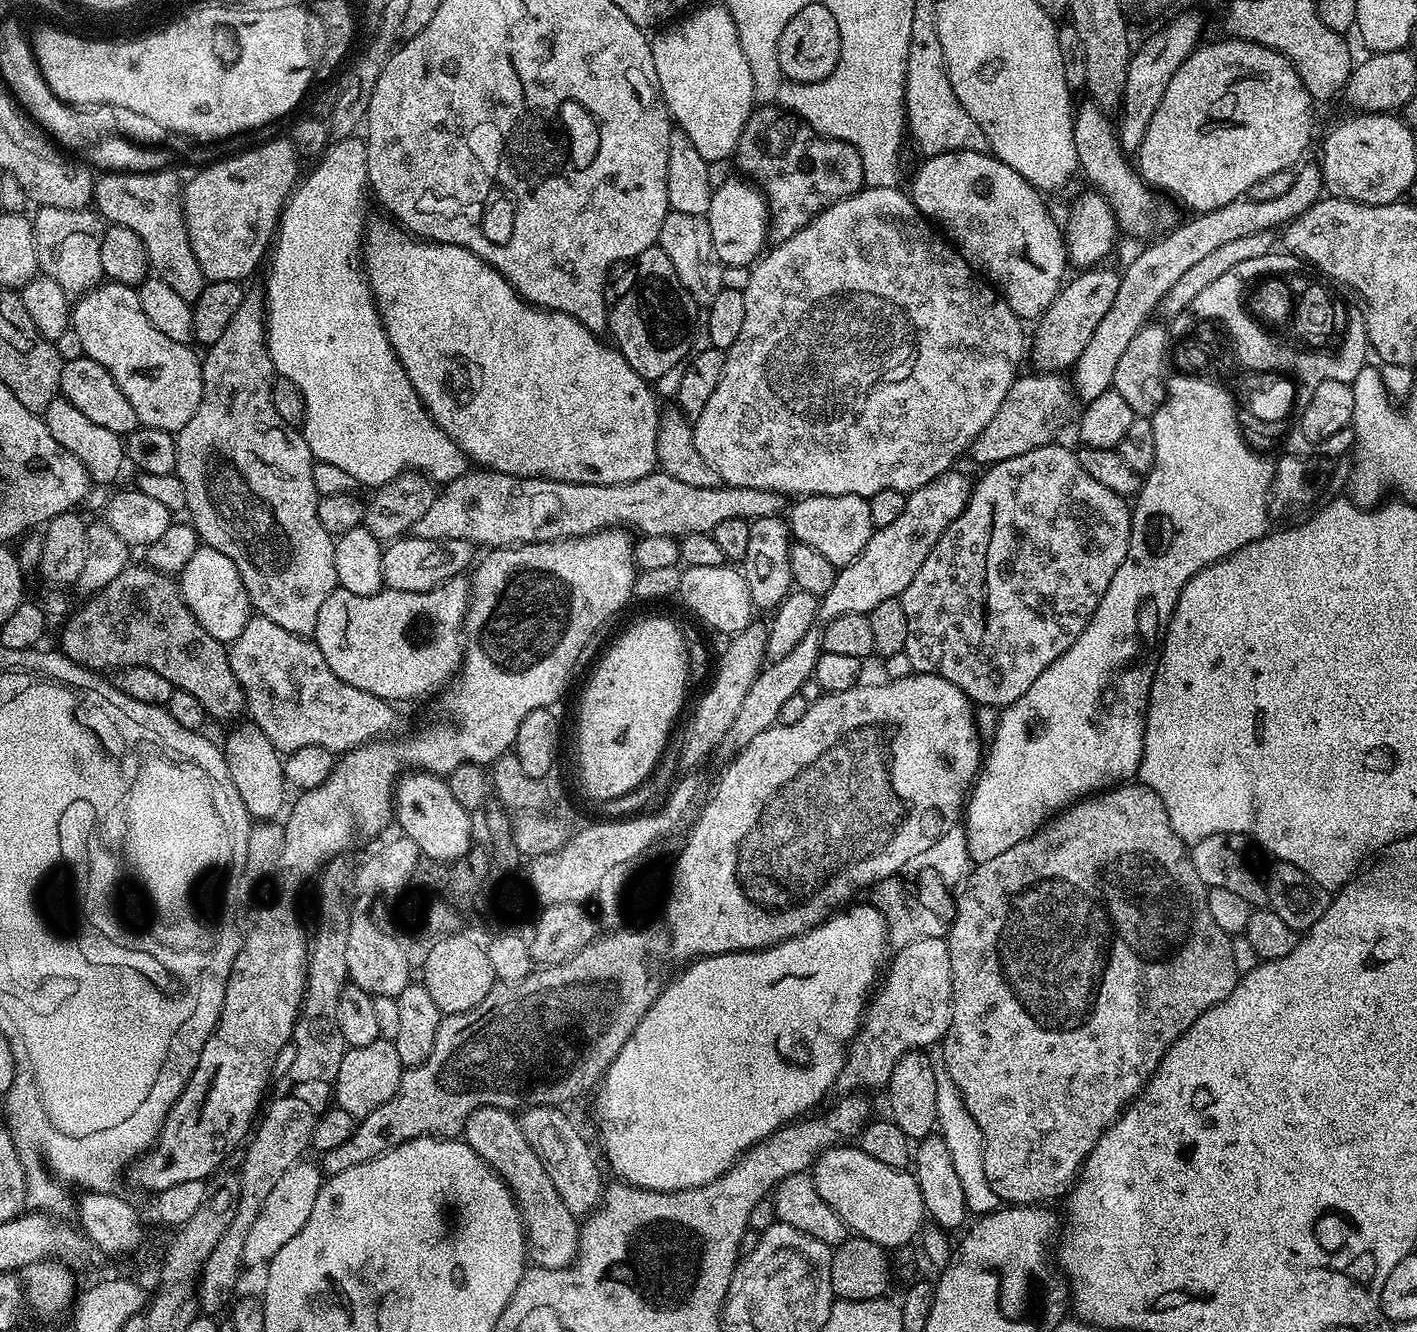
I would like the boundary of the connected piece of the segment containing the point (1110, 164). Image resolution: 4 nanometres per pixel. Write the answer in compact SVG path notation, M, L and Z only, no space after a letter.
M1090 98L1085 104L1075 109L1072 118L1074 146L1080 159L1082 176L1089 180L1091 187L1105 196L1108 205L1114 210L1119 231L1128 236L1153 235L1152 227L1156 224L1156 212L1152 209L1153 189L1145 182L1139 171L1127 164L1125 153L1120 151L1120 141L1116 138L1116 124L1109 113L1100 108Z

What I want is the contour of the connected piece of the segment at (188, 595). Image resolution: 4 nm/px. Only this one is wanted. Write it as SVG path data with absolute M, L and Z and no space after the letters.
M207 546L197 548L194 558L186 562L186 566L178 573L180 597L194 614L194 618L206 630L206 634L214 637L219 644L228 646L246 630L246 622L253 615L252 603L248 600L246 586L238 574L238 566L226 558L226 554L218 554L218 550Z

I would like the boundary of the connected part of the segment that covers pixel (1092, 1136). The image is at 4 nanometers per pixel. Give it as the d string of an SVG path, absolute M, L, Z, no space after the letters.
M1124 782L1115 788L1085 796L1083 800L1077 800L1075 804L1068 805L1067 808L1047 821L1040 831L1032 836L1027 836L1022 842L1018 842L1018 846L1010 846L1010 850L1006 850L1006 854L998 854L998 858L990 858L990 862L982 862L973 867L968 877L968 883L963 885L956 901L956 917L951 921L946 932L948 949L950 950L950 970L952 971L952 1021L948 1027L948 1033L944 1035L942 1041L942 1049L944 1048L942 1067L950 1074L954 1086L958 1086L958 1090L966 1102L966 1110L970 1110L974 1122L978 1122L978 1130L982 1130L986 1182L990 1182L994 1194L998 1194L998 1198L1005 1205L1036 1206L1041 1202L1052 1202L1048 1200L1054 1199L1055 1196L1061 1195L1060 1197L1063 1197L1071 1189L1076 1177L1079 1176L1085 1158L1090 1154L1090 1150L1094 1150L1100 1135L1140 1095L1140 1091L1148 1083L1152 1073L1155 1072L1164 1055L1170 1050L1172 1043L1186 1030L1190 1030L1190 1026L1194 1026L1194 1022L1202 1013L1213 1008L1218 1002L1225 1000L1230 994L1230 990L1234 990L1238 973L1235 968L1234 950L1232 949L1233 937L1227 936L1214 923L1208 905L1208 889L1208 885L1202 882L1202 878L1198 878L1198 870L1194 870L1192 857L1185 841L1180 840L1178 834L1174 834L1174 830L1170 826L1170 818L1166 814L1166 806L1162 806L1160 796L1139 782Z

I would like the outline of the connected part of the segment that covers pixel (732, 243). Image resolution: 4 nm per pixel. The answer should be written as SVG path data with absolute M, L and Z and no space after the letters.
M739 179L724 180L721 184L719 181L715 185L707 215L710 238L714 238L714 254L718 254L721 264L729 269L755 264L768 240L768 202L755 183Z

